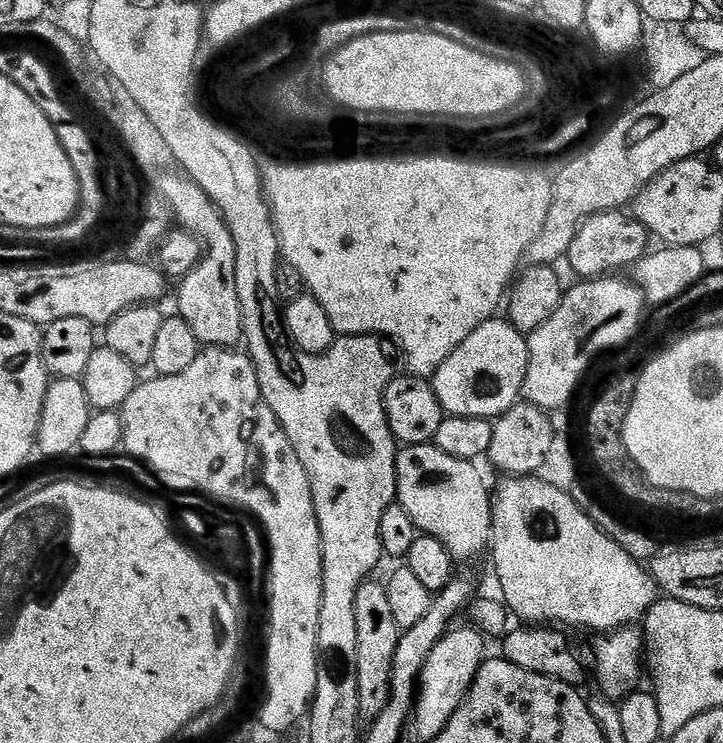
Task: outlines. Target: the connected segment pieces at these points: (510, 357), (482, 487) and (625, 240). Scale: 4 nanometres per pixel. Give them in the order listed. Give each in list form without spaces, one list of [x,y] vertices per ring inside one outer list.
[[[504,318],[487,320],[431,377],[438,402],[450,416],[492,420],[513,408],[521,399],[528,373],[528,342],[525,333]]]
[[[410,444],[401,447],[396,454],[396,499],[414,518],[414,526],[425,536],[432,536],[452,555],[453,561],[472,560],[485,555],[492,538],[492,497],[490,484],[484,481],[477,465],[470,460],[442,454],[442,450],[431,444]]]
[[[617,210],[615,212],[603,212],[597,216],[592,216],[582,225],[578,230],[578,234],[574,238],[574,242],[570,242],[570,250],[566,257],[566,264],[569,264],[574,271],[577,272],[577,277],[580,278],[600,278],[605,274],[611,273],[613,270],[620,270],[616,268],[631,269],[635,264],[642,259],[649,251],[650,234],[642,227],[639,220],[633,218],[631,215],[623,216],[623,211]]]

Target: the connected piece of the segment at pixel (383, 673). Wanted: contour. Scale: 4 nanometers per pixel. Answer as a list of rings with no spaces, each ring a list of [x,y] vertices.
[[[369,578],[362,586],[358,586],[358,598],[354,598],[354,614],[358,621],[358,706],[361,717],[371,722],[378,718],[378,714],[382,714],[382,710],[386,710],[386,702],[390,702],[394,650],[398,650],[402,629],[394,619],[394,610],[390,606],[390,598],[386,598],[384,584],[376,581],[376,578]]]

